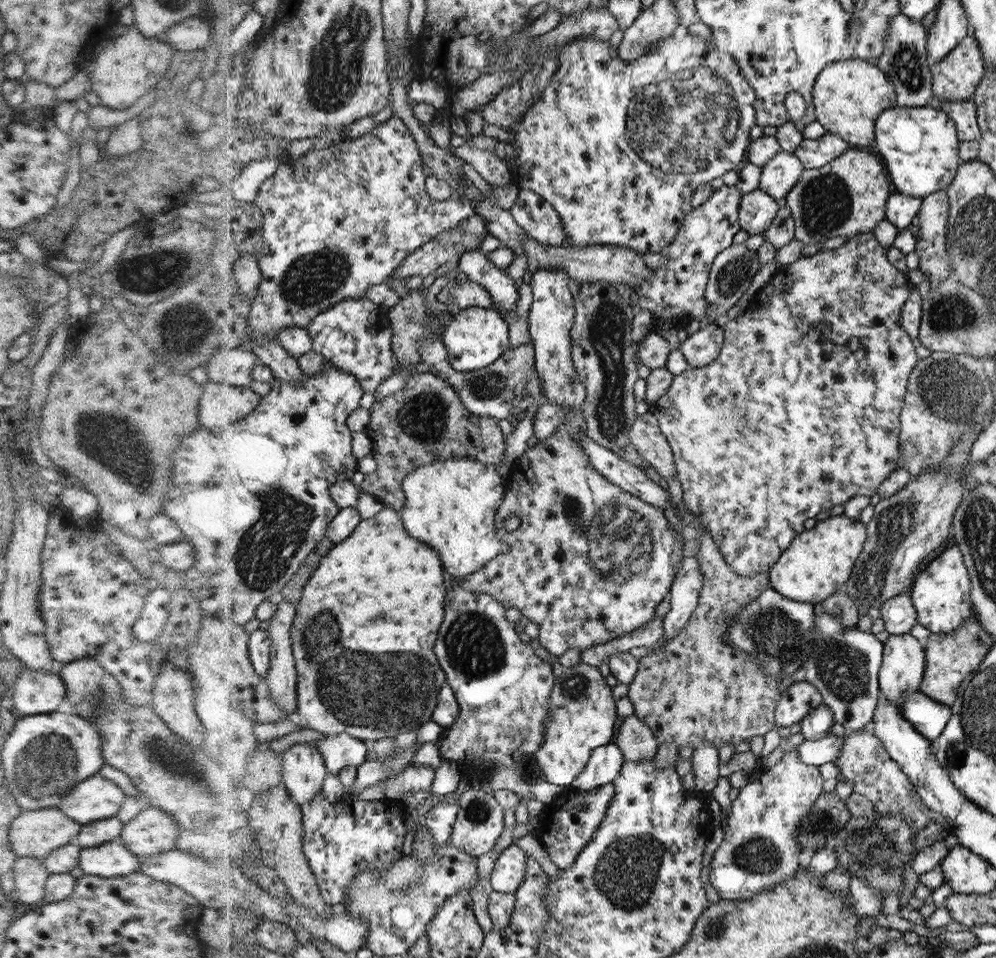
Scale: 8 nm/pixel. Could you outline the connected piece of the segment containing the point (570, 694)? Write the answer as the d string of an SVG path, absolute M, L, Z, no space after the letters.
M581 662L564 667L562 674L556 678L554 690L550 692L550 722L545 724L546 740L534 756L543 780L556 786L570 787L584 770L592 750L612 743L616 718L616 699L596 667Z

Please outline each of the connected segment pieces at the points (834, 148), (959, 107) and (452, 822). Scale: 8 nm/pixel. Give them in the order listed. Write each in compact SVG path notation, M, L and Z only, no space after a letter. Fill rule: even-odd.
M825 133L818 139L804 139L793 152L806 169L826 166L850 148L851 144L838 135Z
M972 100L943 101L940 108L950 115L956 123L957 134L962 141L978 140L980 127L978 126L976 105Z
M452 802L437 804L427 816L427 825L430 825L432 832L435 834L435 842L438 845L449 845L458 823L461 812L461 803Z

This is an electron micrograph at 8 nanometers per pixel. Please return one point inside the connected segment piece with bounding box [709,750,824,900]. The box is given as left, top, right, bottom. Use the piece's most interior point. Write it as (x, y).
(759, 849)

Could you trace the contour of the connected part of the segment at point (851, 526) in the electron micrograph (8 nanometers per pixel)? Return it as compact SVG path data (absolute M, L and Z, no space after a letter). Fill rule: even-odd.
M844 514L821 517L813 528L802 531L796 538L798 542L782 553L773 568L768 570L769 586L778 594L786 594L786 598L818 606L852 576L853 566L865 548L867 537L865 523L858 519Z

